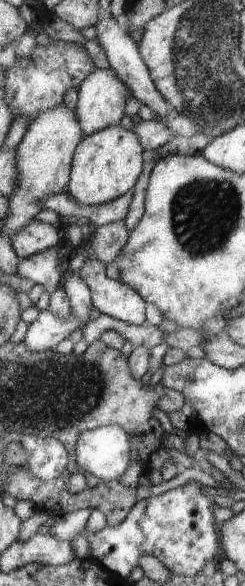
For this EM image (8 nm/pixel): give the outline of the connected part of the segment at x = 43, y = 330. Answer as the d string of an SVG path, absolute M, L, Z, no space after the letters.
M49 311L39 313L38 319L28 328L24 344L32 352L42 352L42 350L54 350L56 346L78 328L83 328L80 320L72 313L66 320L58 318Z

